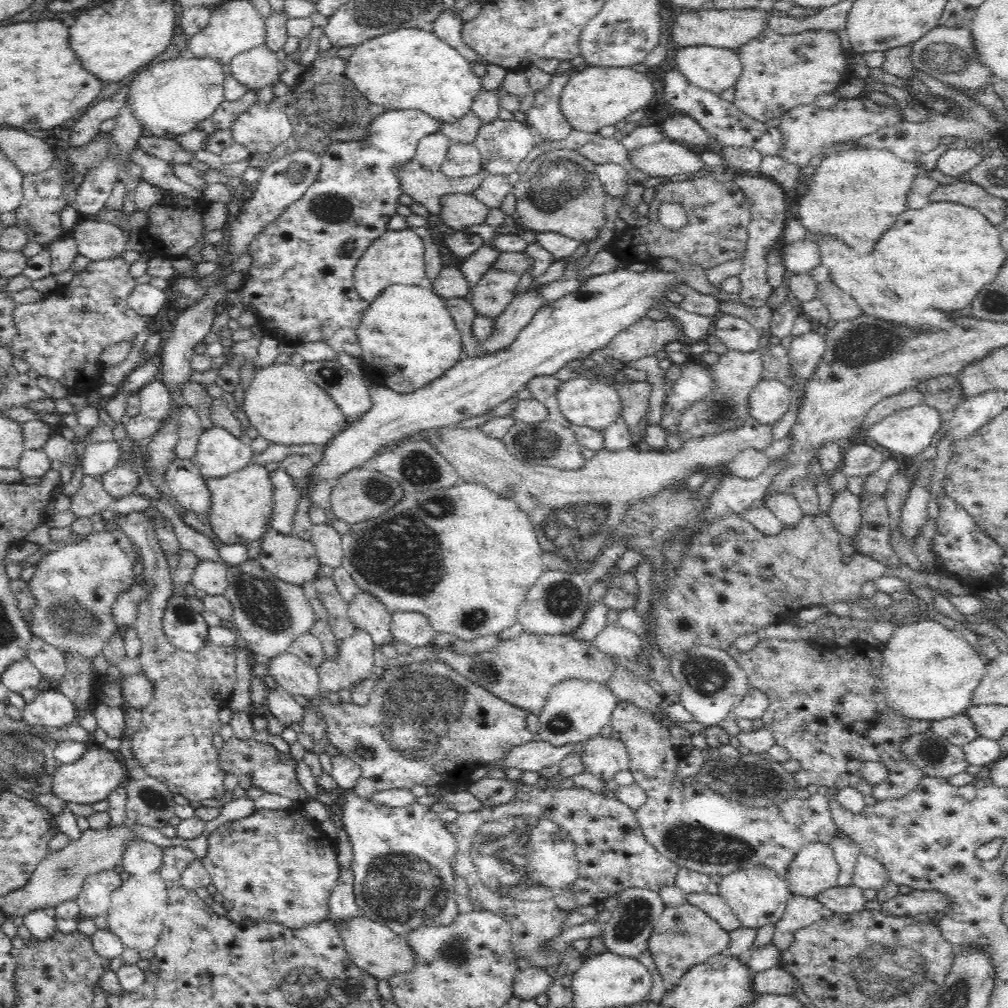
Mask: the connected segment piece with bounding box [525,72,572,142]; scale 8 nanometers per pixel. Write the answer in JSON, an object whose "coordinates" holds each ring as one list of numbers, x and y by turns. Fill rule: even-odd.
{"coordinates":[[571,73,552,75,549,85,538,93,534,93,535,101,525,113,525,124,534,128,540,138,558,142,564,140,572,132,572,125,566,121,560,111,560,96]]}

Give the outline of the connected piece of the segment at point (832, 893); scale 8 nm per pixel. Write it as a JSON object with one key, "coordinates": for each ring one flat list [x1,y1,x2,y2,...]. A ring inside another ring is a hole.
{"coordinates":[[834,886,815,896,818,902,834,913,860,912,866,909,867,899,862,889,856,886]]}

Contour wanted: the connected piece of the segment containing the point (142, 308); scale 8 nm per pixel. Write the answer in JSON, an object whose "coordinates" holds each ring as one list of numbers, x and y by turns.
{"coordinates":[[137,284,128,296,127,306,140,317,148,316,157,319,168,301,166,292,152,284]]}

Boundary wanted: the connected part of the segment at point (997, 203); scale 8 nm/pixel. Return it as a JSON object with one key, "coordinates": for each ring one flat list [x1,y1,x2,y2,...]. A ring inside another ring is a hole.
{"coordinates":[[968,181,940,185,930,194,932,203,948,201,980,211,995,227,1006,220,1006,199,990,194,984,187]]}

